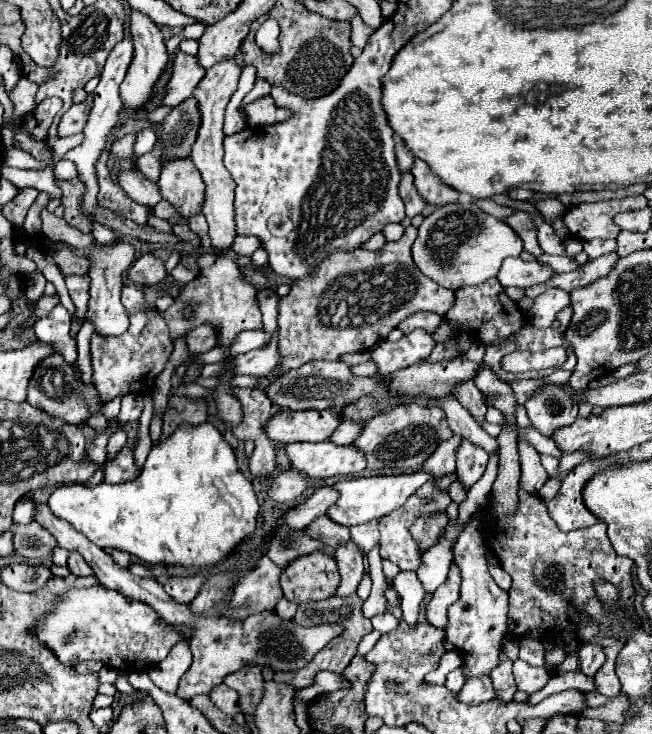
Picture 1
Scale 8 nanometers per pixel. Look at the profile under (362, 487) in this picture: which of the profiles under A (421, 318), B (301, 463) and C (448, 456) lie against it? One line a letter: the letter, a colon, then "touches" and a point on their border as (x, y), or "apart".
A: apart
B: touches (352, 476)
C: touches (427, 472)

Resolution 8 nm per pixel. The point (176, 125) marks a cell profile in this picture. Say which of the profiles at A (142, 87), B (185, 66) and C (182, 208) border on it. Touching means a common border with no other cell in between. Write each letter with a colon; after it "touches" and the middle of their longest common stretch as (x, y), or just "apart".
A: apart
B: touches (183, 101)
C: touches (175, 159)

